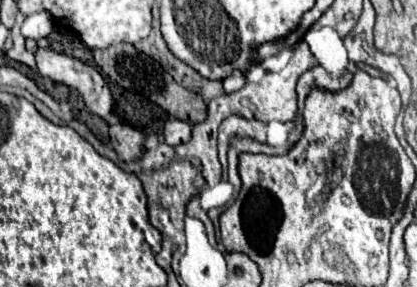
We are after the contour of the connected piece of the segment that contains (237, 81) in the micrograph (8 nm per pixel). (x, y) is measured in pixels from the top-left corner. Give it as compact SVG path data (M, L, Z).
M235 71L229 79L223 79L223 87L225 87L225 93L233 93L233 91L239 91L243 85L247 83L245 75L241 75L239 71Z

